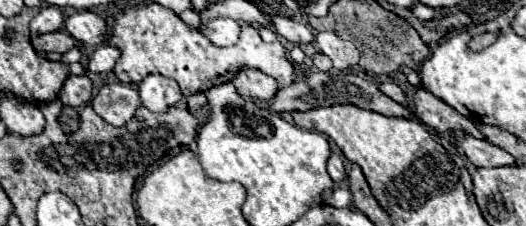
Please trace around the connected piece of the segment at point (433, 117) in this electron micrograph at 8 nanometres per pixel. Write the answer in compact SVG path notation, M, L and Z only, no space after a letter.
M420 88L418 94L414 96L414 114L416 114L416 110L418 110L418 118L422 118L424 124L428 124L430 128L434 128L438 132L464 130L466 134L482 138L482 134L478 132L478 128L472 120L454 112L454 108L450 108L446 102L438 100L436 96L430 96L430 92L426 92L424 88Z

